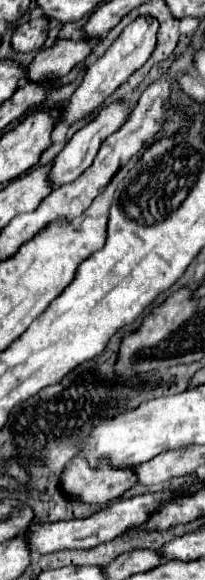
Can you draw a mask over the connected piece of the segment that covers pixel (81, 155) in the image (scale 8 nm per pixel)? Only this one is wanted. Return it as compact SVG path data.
M122 98L116 100L116 102L112 102L110 106L102 108L102 110L98 112L98 116L96 116L94 120L90 120L84 128L80 128L80 130L72 136L72 140L64 146L64 150L56 156L54 168L52 168L52 174L50 174L50 180L52 180L56 186L62 186L62 184L66 184L66 182L70 182L70 180L76 180L76 178L92 164L92 160L94 160L100 144L102 144L110 134L114 134L116 130L120 130L122 124L126 124L128 118L130 118L130 108L128 108L128 104L126 104Z

